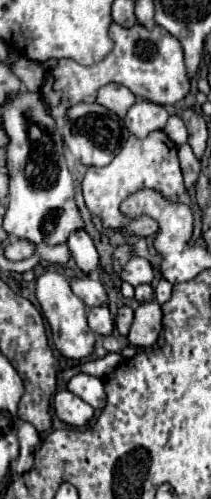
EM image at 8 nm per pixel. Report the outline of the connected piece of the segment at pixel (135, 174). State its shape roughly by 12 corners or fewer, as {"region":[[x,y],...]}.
{"region":[[162,131],[130,135],[82,181],[86,207],[110,229],[148,237],[154,221],[126,219],[130,193],[186,191],[178,149]]}

